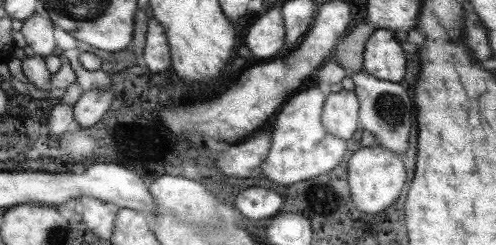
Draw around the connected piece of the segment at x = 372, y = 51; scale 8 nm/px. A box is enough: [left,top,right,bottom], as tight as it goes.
[363,29,406,83]

